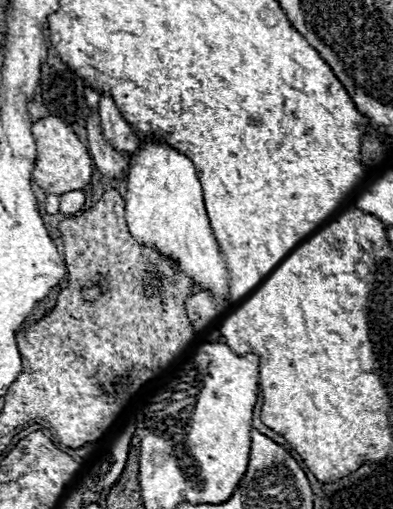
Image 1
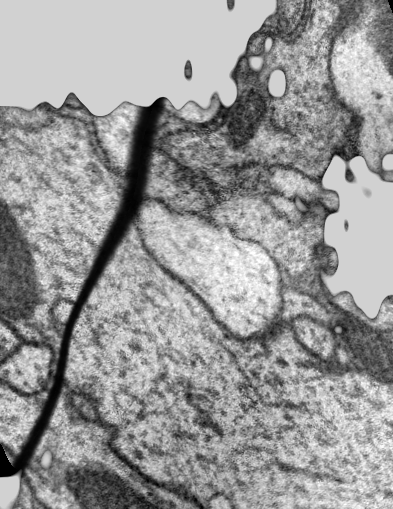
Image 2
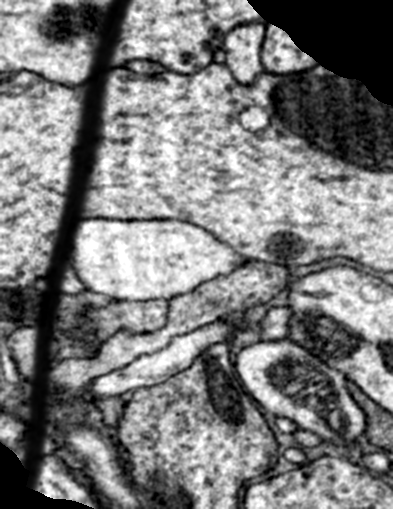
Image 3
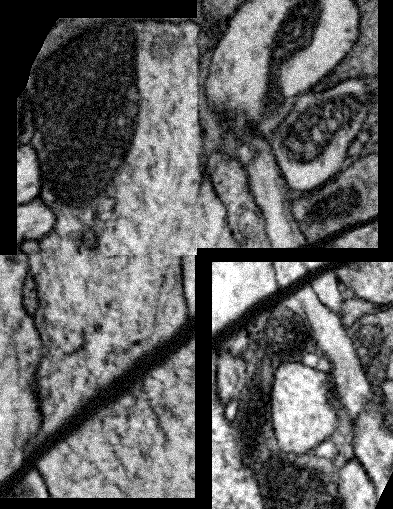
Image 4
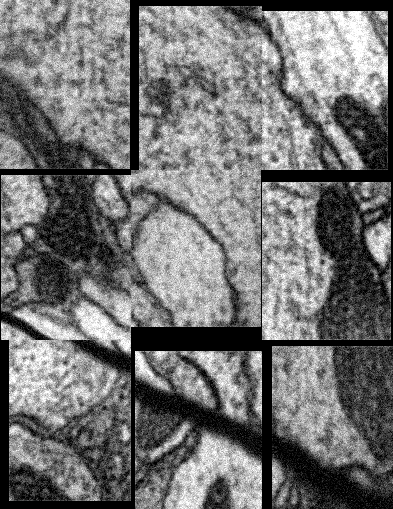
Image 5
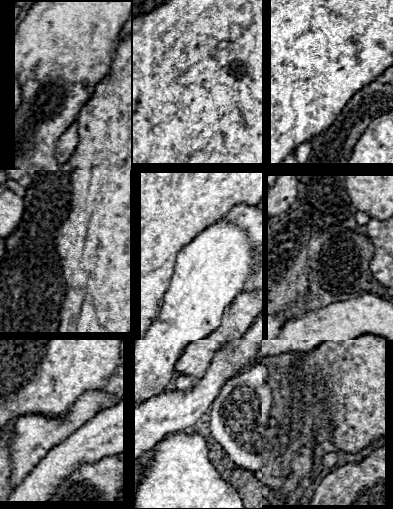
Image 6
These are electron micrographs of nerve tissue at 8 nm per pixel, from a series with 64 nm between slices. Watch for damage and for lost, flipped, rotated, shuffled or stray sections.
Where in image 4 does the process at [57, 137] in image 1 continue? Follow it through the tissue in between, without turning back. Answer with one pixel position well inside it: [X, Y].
[304, 415]

